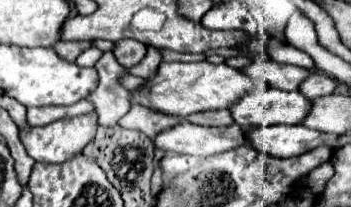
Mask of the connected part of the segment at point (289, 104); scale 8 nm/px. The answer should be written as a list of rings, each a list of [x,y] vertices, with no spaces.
[[[252,89],[238,99],[230,113],[234,123],[246,127],[268,127],[268,125],[298,125],[310,111],[310,99],[298,95],[298,91],[282,89]]]

